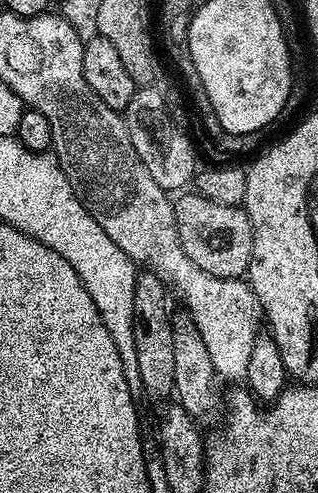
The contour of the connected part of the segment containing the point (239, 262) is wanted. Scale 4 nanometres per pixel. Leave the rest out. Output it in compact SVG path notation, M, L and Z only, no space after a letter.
M196 192L174 201L177 233L184 253L205 273L240 279L249 269L253 231L244 207L221 206Z

